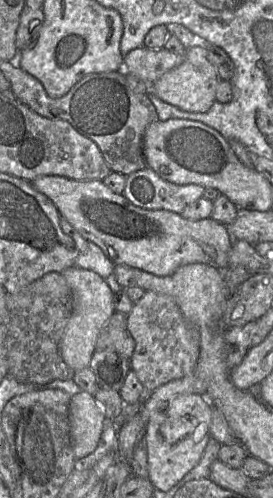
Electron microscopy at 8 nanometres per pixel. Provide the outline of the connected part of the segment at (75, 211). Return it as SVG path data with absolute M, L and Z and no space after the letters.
M50 175L40 176L31 182L37 191L55 204L61 217L88 242L100 247L115 265L138 268L156 276L169 276L187 264L213 265L222 271L228 267L228 253L235 240L229 228L212 217L191 221L171 211L141 208L132 204L123 194L111 191L101 180L80 181Z

